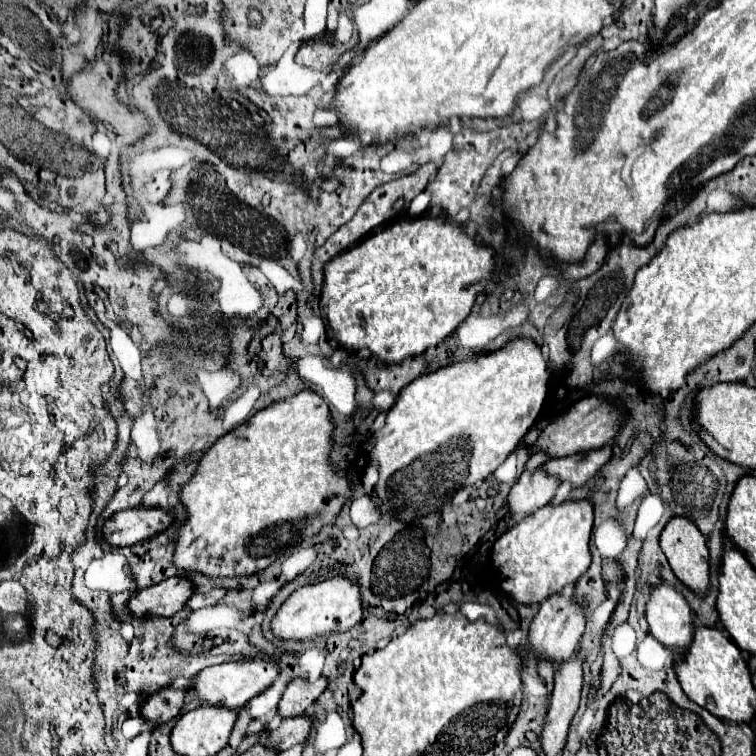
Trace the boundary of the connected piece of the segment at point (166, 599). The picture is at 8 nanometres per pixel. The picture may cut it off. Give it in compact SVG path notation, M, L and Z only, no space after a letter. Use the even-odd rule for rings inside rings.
M169 578L145 590L137 590L127 602L127 612L133 618L171 618L177 614L193 592L187 578Z

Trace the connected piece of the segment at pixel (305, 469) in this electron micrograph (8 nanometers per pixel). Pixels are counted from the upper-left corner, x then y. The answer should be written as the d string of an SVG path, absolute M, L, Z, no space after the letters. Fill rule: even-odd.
M303 390L259 410L245 424L223 434L203 454L193 478L179 492L179 502L187 518L173 538L173 566L185 574L199 572L211 578L251 576L291 550L295 542L301 544L317 534L323 524L333 522L351 496L351 488L349 480L329 464L331 430L333 422L329 420L329 408L323 398L311 390ZM293 520L299 520L299 526Z

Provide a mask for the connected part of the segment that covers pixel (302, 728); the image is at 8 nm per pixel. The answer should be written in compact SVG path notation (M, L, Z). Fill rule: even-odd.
M305 716L283 718L279 728L269 730L267 740L263 744L277 752L285 752L285 750L305 742L309 736L309 730L311 730L311 718L305 718Z

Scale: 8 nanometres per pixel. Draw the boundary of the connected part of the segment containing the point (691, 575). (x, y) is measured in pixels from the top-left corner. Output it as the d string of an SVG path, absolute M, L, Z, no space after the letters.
M675 516L667 522L661 532L661 550L667 556L667 562L675 576L693 592L705 594L709 588L709 550L705 546L705 536L687 516Z

